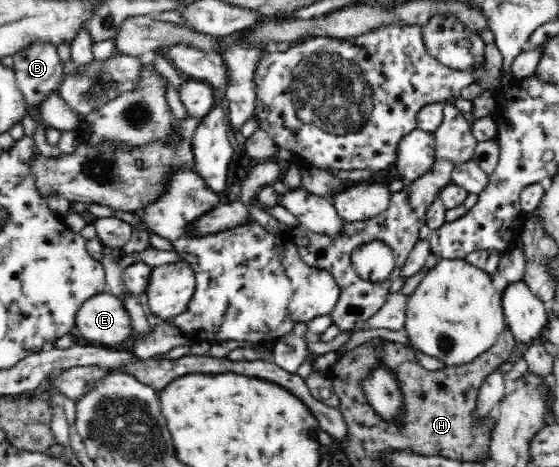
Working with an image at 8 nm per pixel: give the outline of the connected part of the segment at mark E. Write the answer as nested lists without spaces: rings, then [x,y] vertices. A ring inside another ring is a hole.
[[[109,292],[94,294],[75,312],[74,333],[85,343],[112,347],[133,335],[121,301]]]

